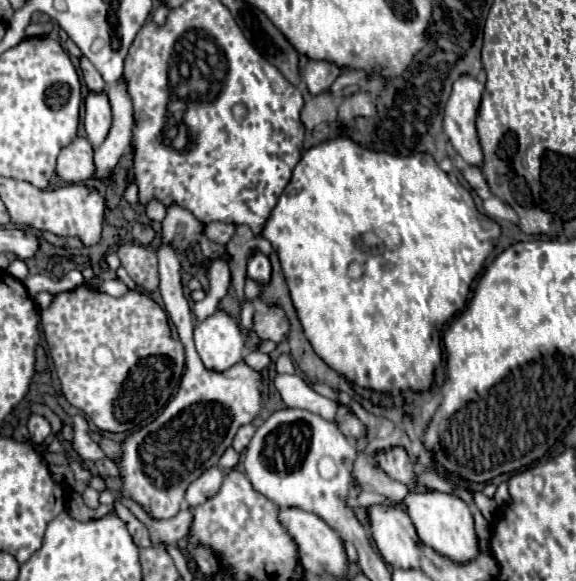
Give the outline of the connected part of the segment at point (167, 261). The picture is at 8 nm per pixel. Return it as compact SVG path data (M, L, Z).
M159 246L159 292L165 302L165 310L171 318L171 322L177 328L179 342L185 348L185 374L181 378L177 394L169 400L169 404L163 408L163 412L149 422L147 426L139 428L131 436L127 436L121 444L121 456L113 460L121 472L121 496L137 502L147 514L153 518L171 518L181 510L183 496L187 486L197 480L209 466L215 466L221 454L231 446L235 432L239 426L251 424L253 418L261 410L261 376L257 370L249 368L245 362L239 362L237 366L231 366L229 370L223 372L213 372L203 366L199 360L195 346L193 346L193 316L187 304L187 298L183 296L183 286L181 286L181 262L177 252L171 246Z

